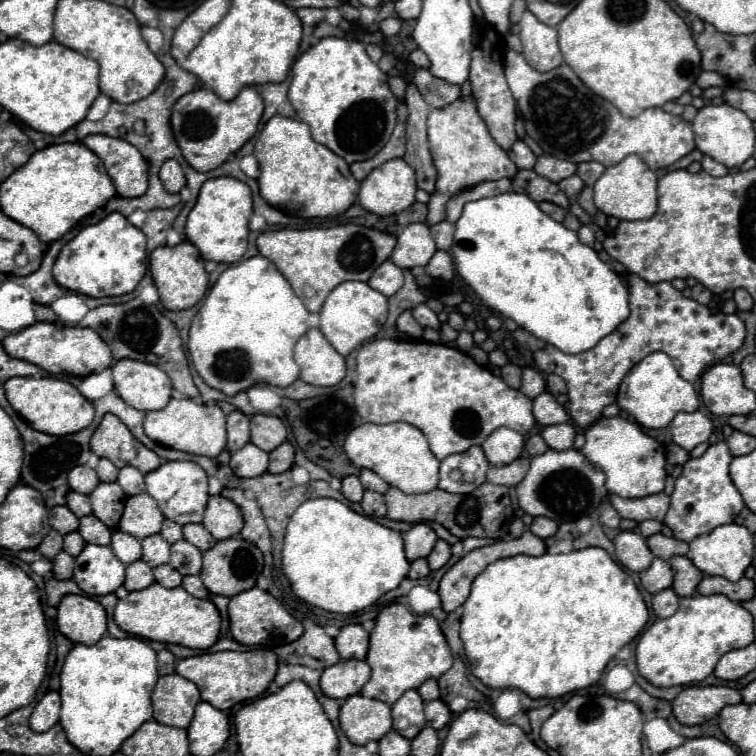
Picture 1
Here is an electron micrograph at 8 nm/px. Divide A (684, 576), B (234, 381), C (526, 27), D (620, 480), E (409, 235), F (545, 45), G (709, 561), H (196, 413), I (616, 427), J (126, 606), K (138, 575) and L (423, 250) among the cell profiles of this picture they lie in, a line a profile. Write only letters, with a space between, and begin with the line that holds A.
A
B
C F
D I
E L
G
H
J
K

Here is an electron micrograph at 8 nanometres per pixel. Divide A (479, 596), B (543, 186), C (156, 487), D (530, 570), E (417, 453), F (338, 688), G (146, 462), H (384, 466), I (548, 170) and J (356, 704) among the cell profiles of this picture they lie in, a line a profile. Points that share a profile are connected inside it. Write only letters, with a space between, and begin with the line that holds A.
A D
B
C
E H
F
G
I
J

